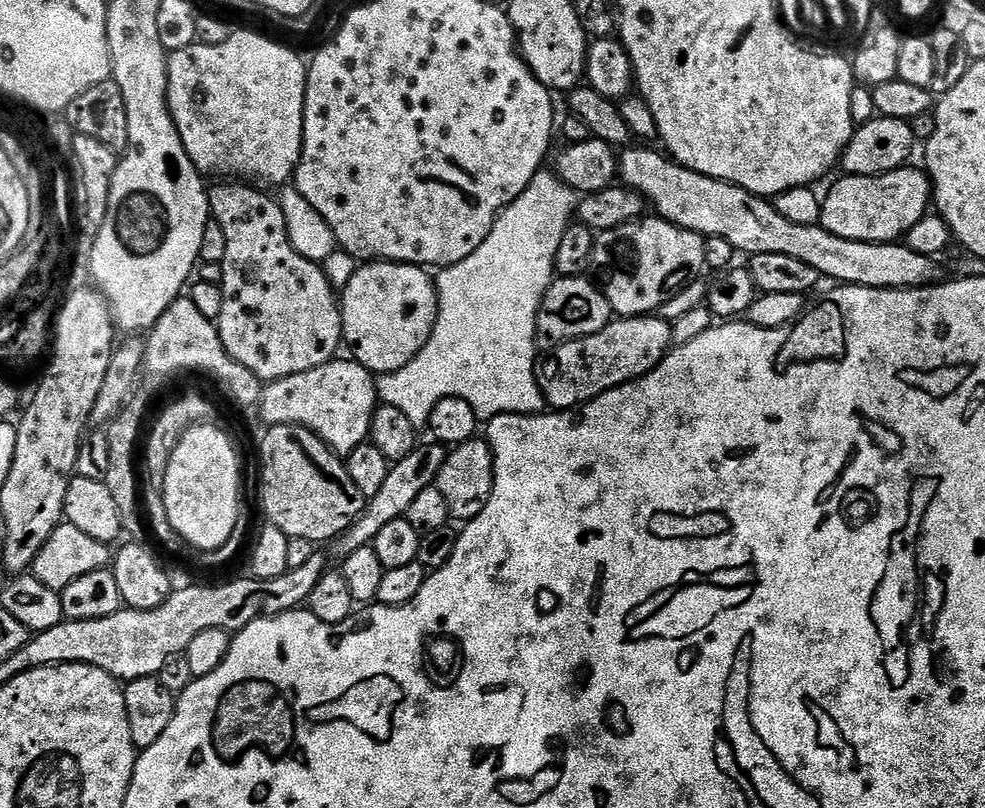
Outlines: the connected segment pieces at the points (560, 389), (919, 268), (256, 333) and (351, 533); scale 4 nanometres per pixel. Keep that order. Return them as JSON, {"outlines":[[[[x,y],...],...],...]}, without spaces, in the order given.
{"outlines":[[[[656,314],[613,319],[598,334],[565,340],[548,357],[536,361],[536,385],[552,410],[575,410],[603,392],[653,372],[673,347],[672,326]]],[[[628,146],[618,156],[618,176],[627,187],[633,188],[644,197],[649,205],[656,207],[655,215],[661,220],[669,220],[674,226],[697,232],[699,236],[726,238],[737,253],[748,252],[749,257],[758,254],[787,254],[789,258],[798,258],[798,262],[806,262],[821,277],[828,276],[832,282],[841,285],[857,284],[863,288],[927,288],[937,279],[935,259],[914,254],[907,243],[871,244],[870,242],[854,242],[846,238],[838,238],[830,234],[819,224],[814,226],[797,226],[794,222],[786,222],[782,214],[778,214],[775,203],[765,197],[755,196],[752,192],[742,190],[724,180],[715,180],[706,174],[698,174],[694,170],[684,168],[669,158],[663,151],[655,152],[652,146]]],[[[220,182],[208,194],[211,219],[226,234],[226,258],[222,266],[222,314],[218,321],[220,341],[228,355],[262,382],[281,380],[290,374],[314,370],[337,355],[344,331],[340,301],[323,267],[298,254],[286,234],[279,199],[243,182]]],[[[428,442],[428,445],[417,446],[410,454],[406,454],[406,458],[395,461],[389,467],[386,474],[386,482],[378,490],[378,494],[374,494],[364,505],[364,511],[360,516],[348,527],[348,531],[339,537],[331,545],[332,552],[337,558],[343,558],[354,554],[354,550],[362,550],[369,547],[372,539],[378,534],[378,530],[382,530],[382,526],[386,526],[386,522],[394,522],[401,519],[406,510],[410,510],[410,502],[414,502],[414,498],[418,498],[418,494],[422,494],[422,490],[433,487],[438,478],[438,470],[442,470],[442,462],[446,455],[446,448],[443,444]]]]}

